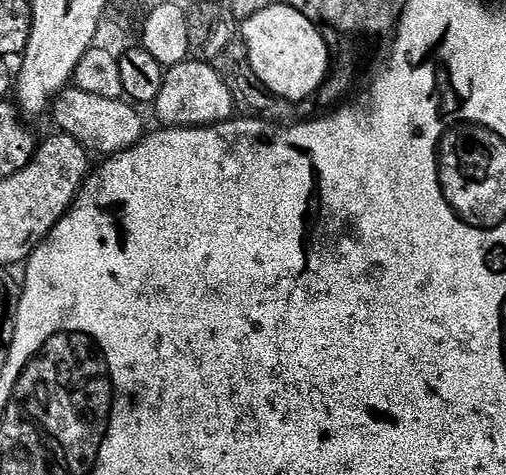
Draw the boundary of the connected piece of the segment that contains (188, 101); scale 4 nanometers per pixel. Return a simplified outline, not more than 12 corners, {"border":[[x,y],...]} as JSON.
{"border":[[186,60],[164,71],[158,123],[214,126],[235,114],[219,72]]}

